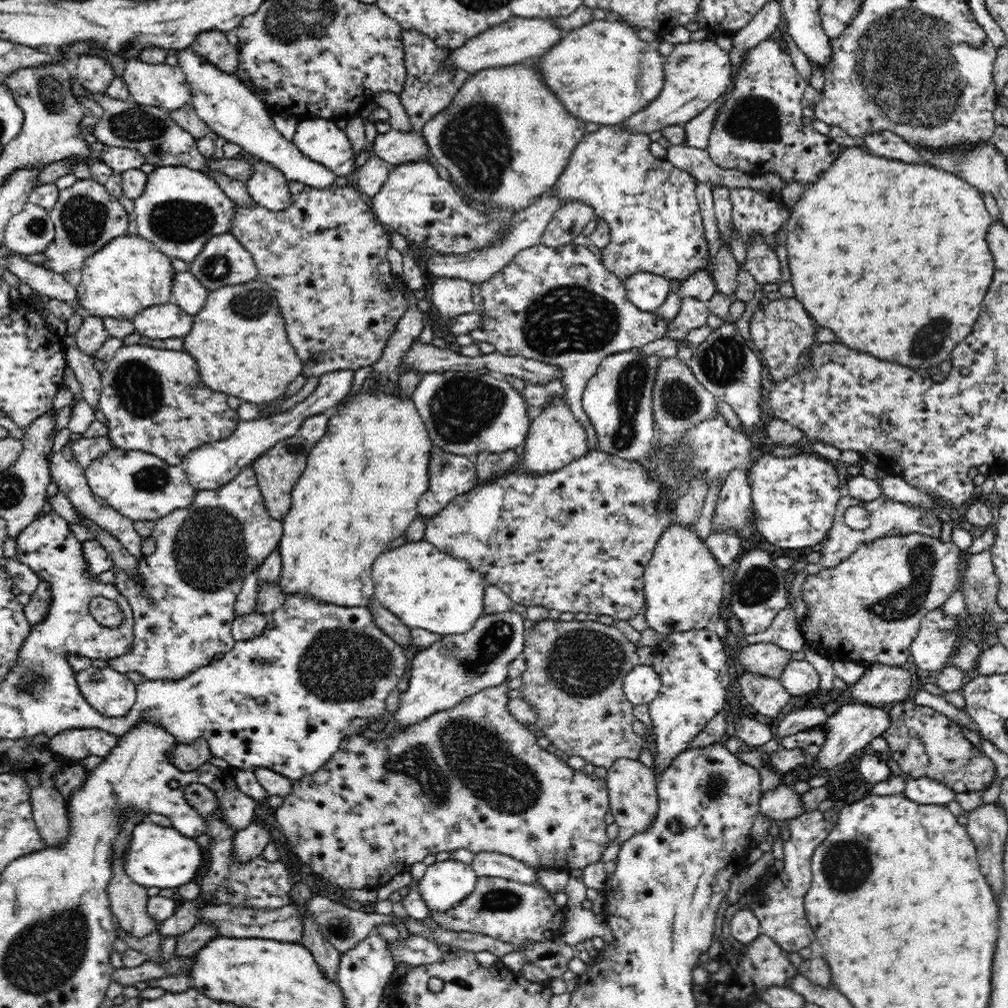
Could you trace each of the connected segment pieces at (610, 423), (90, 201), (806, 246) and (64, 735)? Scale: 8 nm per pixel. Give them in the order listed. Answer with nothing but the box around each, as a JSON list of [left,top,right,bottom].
[[582,349,662,460],[42,179,128,276],[786,146,994,371],[47,728,118,759]]

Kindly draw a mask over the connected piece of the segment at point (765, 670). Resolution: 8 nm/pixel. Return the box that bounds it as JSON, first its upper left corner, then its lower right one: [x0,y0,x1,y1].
[738,642,792,678]

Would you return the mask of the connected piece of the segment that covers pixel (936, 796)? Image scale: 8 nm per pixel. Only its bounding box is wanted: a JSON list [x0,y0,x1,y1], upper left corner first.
[903,777,955,805]

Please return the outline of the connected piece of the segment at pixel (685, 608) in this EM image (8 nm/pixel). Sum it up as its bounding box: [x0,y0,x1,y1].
[643,523,724,636]

